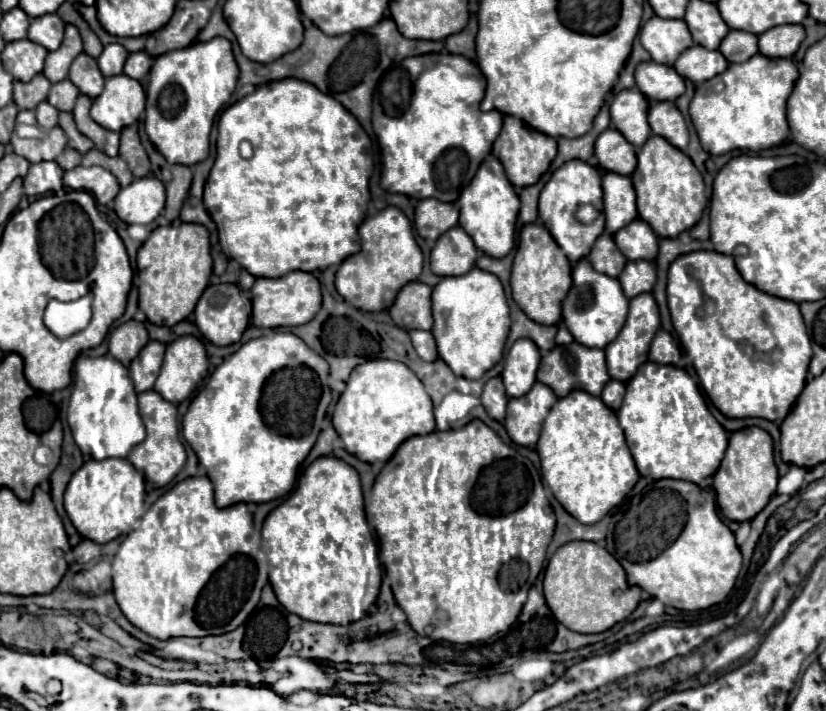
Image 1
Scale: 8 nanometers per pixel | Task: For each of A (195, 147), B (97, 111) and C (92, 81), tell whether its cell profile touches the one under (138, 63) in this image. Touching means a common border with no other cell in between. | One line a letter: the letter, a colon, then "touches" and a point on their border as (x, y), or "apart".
A: touches (149, 69)
B: touches (132, 77)
C: apart

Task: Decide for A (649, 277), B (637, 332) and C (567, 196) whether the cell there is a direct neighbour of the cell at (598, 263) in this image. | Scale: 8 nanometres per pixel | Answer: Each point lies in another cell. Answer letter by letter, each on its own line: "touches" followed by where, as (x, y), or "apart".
A: touches (623, 269)
B: apart
C: touches (594, 242)

